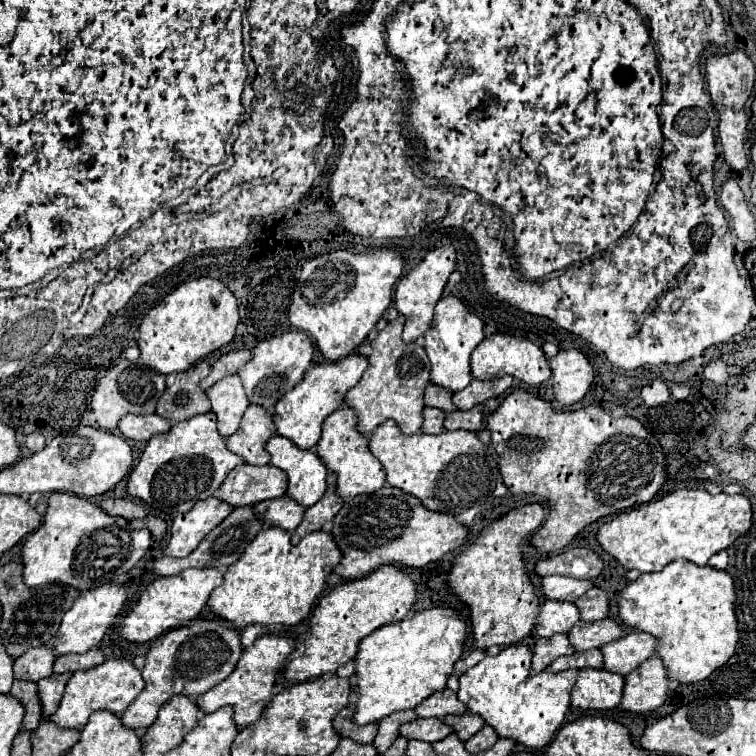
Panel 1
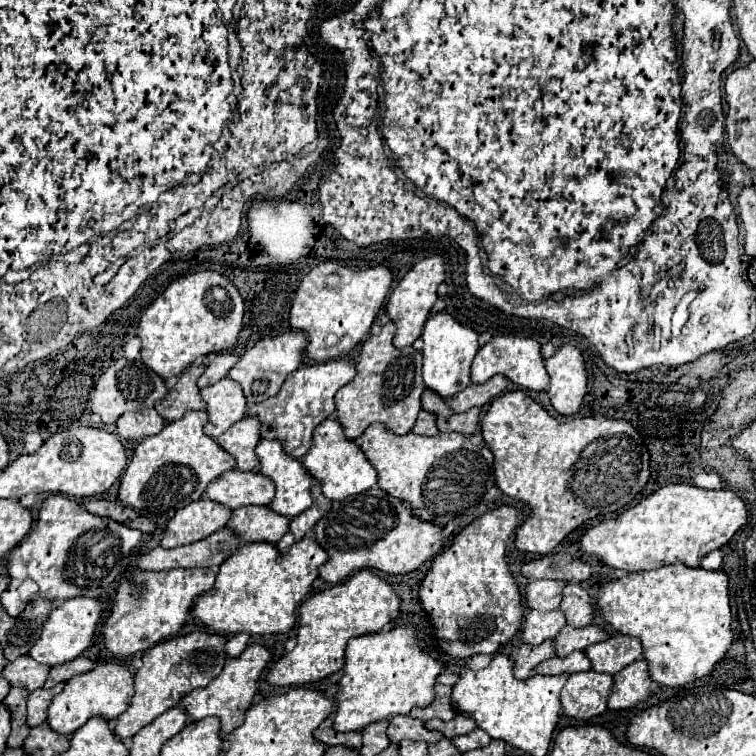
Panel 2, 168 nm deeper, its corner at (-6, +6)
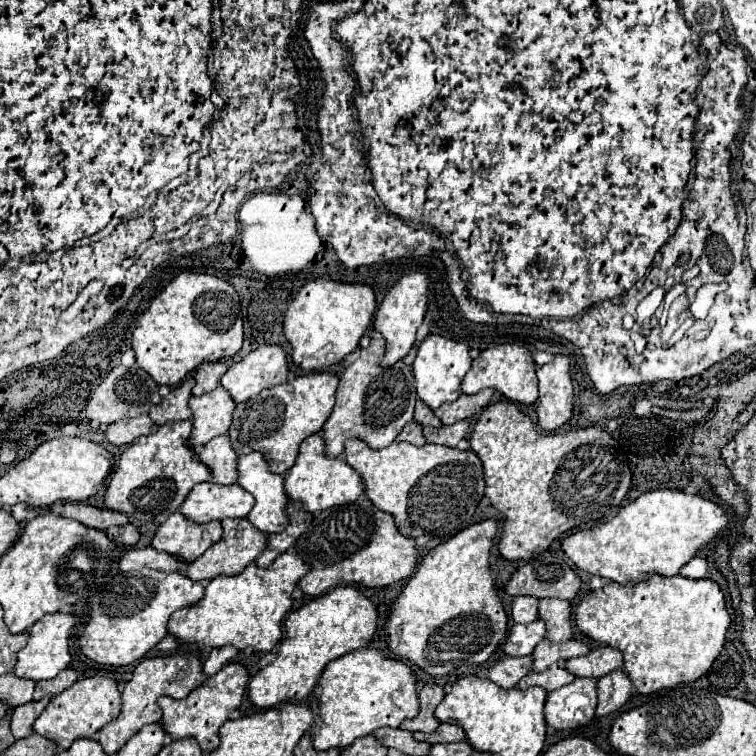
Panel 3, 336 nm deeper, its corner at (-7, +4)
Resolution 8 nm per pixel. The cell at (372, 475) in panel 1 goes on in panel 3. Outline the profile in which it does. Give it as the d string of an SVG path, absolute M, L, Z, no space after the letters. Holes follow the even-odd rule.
M319 434L305 438L299 446L299 454L293 468L283 476L283 488L287 498L291 502L301 502L305 512L321 512L331 506L351 504L359 498L359 494L363 494L363 484L359 476L355 476L355 472L351 472L351 468L347 468L343 460L327 458L323 448L325 444Z

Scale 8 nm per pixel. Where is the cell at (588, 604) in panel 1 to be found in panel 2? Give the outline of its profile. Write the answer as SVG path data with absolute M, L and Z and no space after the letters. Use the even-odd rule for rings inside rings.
M568 584L562 594L562 612L566 614L566 620L574 628L588 626L594 618L594 602L588 590L584 590L580 584Z

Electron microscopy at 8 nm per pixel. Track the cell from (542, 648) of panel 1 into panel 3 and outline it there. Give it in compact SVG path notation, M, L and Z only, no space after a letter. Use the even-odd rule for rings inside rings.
M523 656L523 658L505 658L499 660L495 666L489 668L487 678L497 684L499 688L515 688L517 682L531 672L531 656Z

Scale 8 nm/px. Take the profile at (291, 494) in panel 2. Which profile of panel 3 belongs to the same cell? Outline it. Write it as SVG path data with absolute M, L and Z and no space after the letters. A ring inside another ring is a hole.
M251 452L247 456L239 456L237 460L237 484L251 492L253 498L255 498L255 506L251 508L251 512L247 514L247 520L257 528L261 530L263 534L279 534L283 532L283 528L287 528L287 514L285 514L285 508L287 508L287 496L283 492L283 478L281 476L275 476L271 472L267 472L267 462L263 460L263 456L259 456L259 452Z

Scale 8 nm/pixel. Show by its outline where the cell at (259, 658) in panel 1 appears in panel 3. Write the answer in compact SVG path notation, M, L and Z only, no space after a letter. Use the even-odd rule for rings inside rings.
M227 664L223 666L215 676L207 678L199 688L195 688L187 698L183 700L171 700L169 696L161 696L157 700L163 718L163 730L175 740L179 738L195 738L201 746L201 750L205 754L209 754L211 750L215 750L219 746L219 728L229 720L229 714L233 710L239 708L243 696L245 696L245 688L247 688L247 668L241 664Z

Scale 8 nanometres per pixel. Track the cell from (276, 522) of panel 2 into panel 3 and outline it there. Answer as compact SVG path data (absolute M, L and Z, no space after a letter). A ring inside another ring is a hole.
M239 518L239 520L223 520L221 526L223 526L223 540L219 544L215 544L215 548L209 548L199 560L187 564L187 568L183 570L183 574L189 580L203 582L203 580L213 580L219 574L237 576L267 546L267 536L263 536L263 532L255 532L255 528L251 528L251 524L247 524L245 518Z

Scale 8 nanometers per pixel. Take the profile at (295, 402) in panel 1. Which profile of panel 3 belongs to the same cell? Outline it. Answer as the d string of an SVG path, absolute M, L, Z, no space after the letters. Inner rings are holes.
M311 372L305 376L297 376L293 382L285 382L275 388L263 390L259 396L253 396L251 400L237 404L227 432L237 456L261 452L269 464L269 472L285 474L295 462L299 444L307 436L317 434L325 424L327 416L331 414L337 384L339 380L335 374Z

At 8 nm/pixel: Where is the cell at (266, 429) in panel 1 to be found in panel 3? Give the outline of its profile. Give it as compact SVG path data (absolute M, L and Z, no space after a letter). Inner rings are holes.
M225 434L209 440L203 448L199 448L197 456L211 470L211 476L213 476L211 482L221 484L221 486L235 484L237 456L235 456L235 452L231 448L231 442L227 440Z

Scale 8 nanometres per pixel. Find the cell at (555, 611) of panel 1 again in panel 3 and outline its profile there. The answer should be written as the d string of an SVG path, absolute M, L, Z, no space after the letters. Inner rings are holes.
M535 620L531 624L513 624L509 628L509 636L505 638L501 650L507 656L527 656L533 652L535 644L545 638L545 628L541 620Z

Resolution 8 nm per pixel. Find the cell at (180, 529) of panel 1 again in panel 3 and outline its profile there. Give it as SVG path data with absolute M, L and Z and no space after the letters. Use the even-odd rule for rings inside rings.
M179 512L171 514L165 524L161 524L153 536L151 546L159 552L177 556L183 562L197 560L209 546L221 540L221 522L211 524L191 524Z

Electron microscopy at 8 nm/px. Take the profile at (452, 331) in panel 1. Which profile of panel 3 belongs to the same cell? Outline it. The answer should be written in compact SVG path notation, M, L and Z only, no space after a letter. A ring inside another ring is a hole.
M439 334L427 336L417 348L417 356L411 364L419 400L423 400L431 410L439 408L443 402L453 402L461 394L461 380L467 374L469 366L471 366L471 356L469 348L463 342L455 342Z

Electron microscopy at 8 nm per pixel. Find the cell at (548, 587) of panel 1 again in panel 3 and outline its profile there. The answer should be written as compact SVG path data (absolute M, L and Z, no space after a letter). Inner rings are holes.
M517 596L511 604L511 618L515 624L529 624L537 620L537 602L533 596Z

